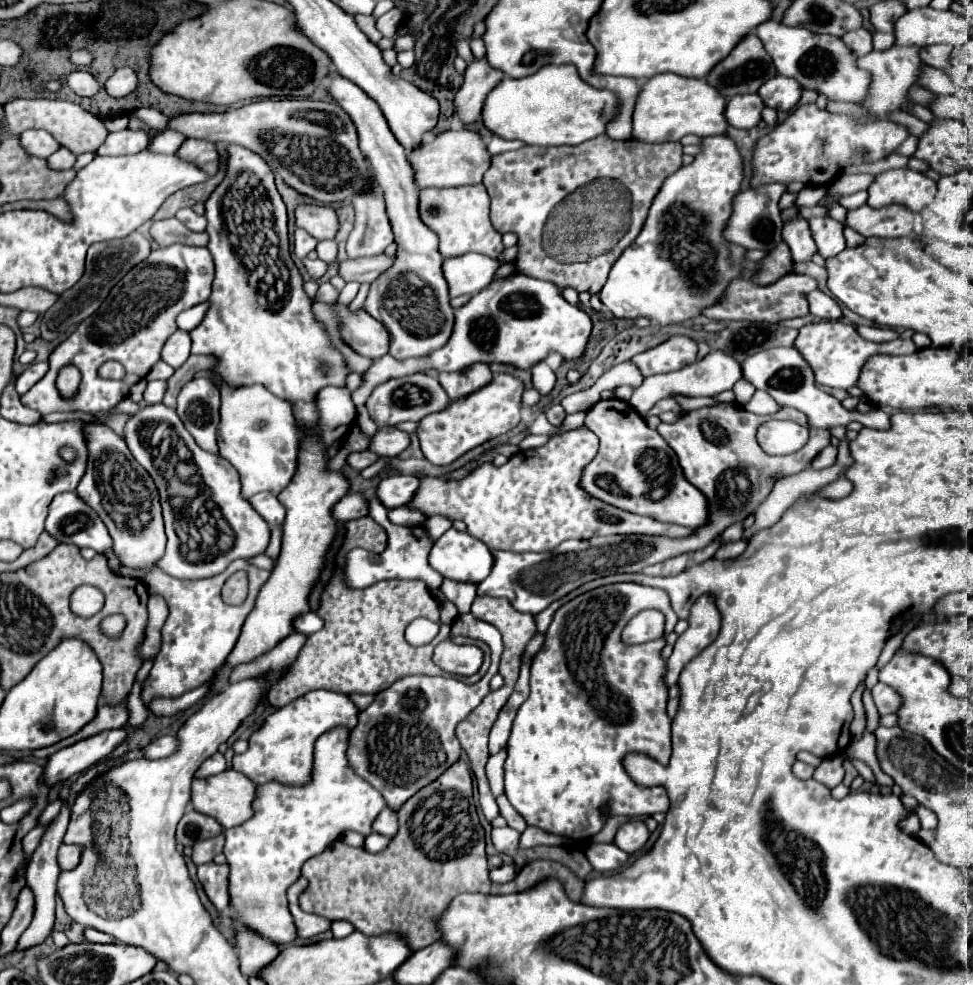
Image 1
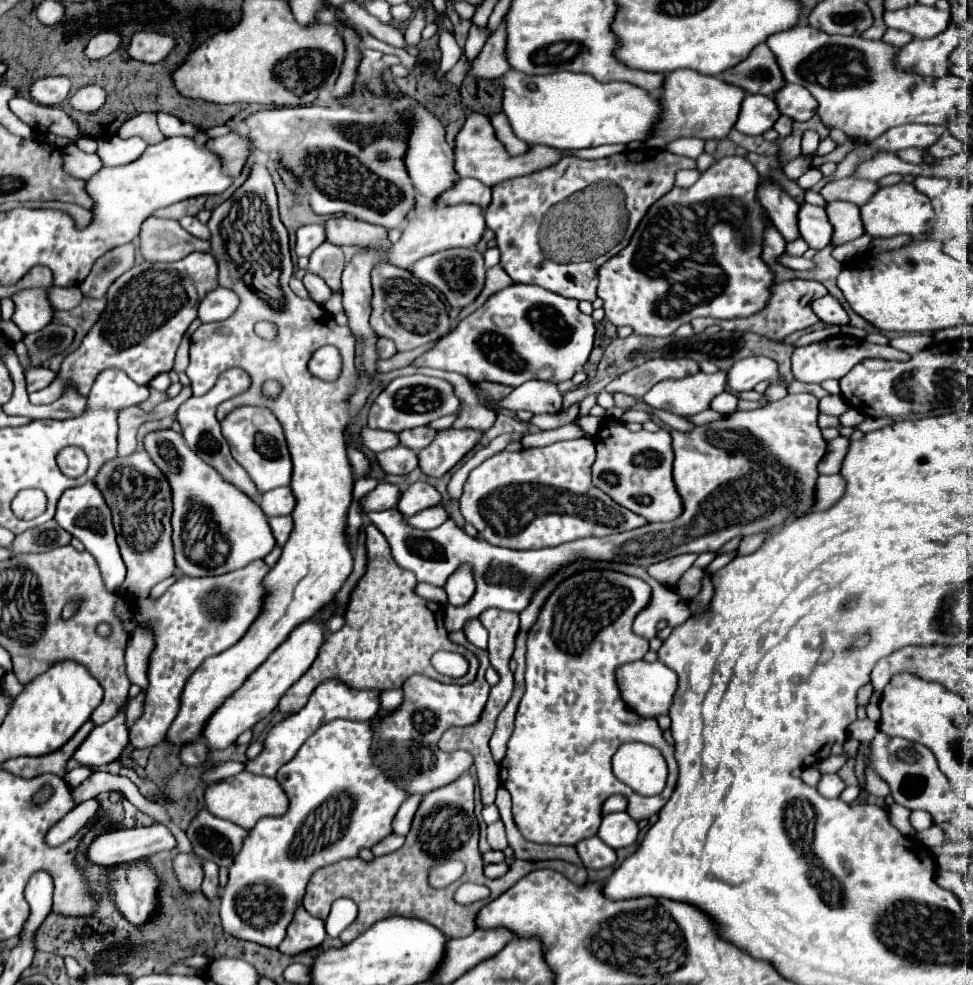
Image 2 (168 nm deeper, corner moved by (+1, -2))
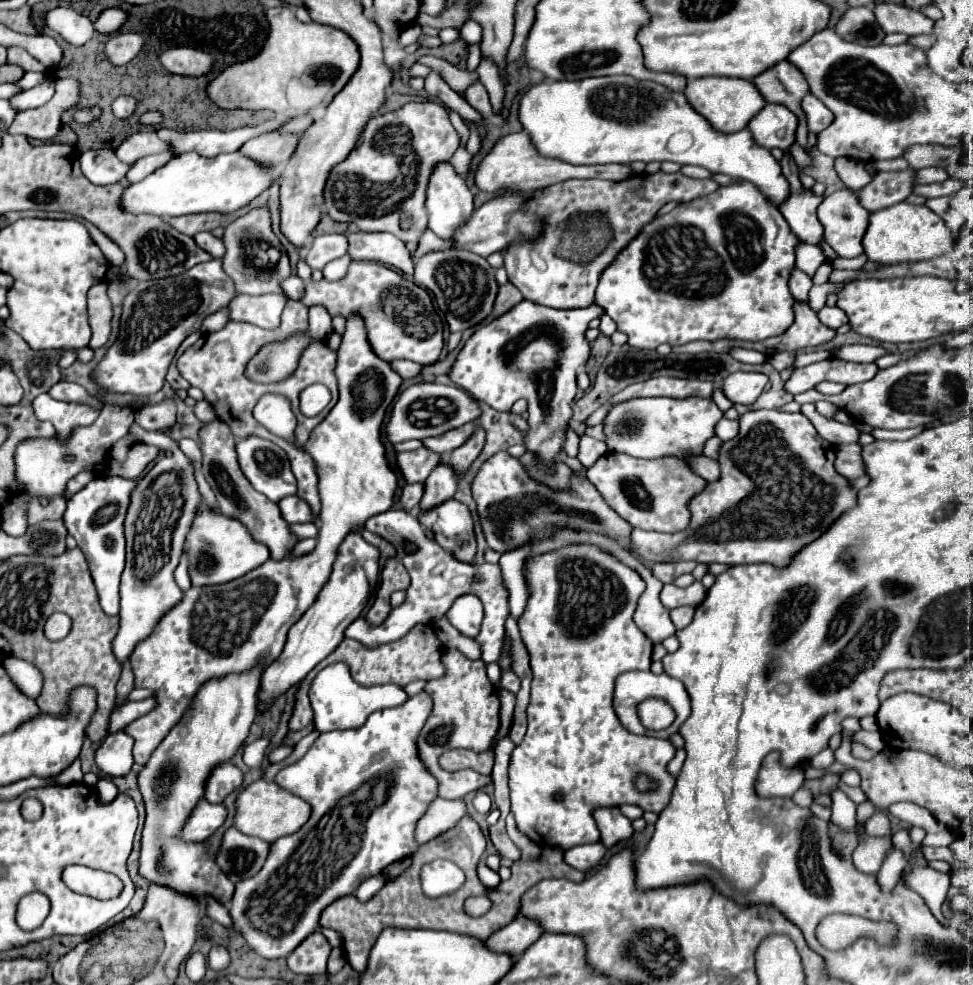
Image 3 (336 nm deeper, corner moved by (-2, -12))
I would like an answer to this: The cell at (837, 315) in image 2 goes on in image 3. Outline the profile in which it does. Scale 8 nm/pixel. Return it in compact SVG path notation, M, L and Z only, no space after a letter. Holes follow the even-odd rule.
M824 306L824 308L818 312L818 318L820 318L822 324L826 324L826 326L832 328L832 330L840 328L842 324L848 324L848 316L846 316L838 306L834 306L834 308Z

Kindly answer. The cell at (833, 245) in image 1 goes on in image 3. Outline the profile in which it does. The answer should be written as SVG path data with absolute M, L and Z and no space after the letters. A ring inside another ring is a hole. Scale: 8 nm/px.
M804 190L800 194L790 192L790 196L780 204L780 212L786 218L788 226L796 236L800 236L806 244L818 244L822 236L822 224L816 216L816 208L824 198L814 194L812 190Z

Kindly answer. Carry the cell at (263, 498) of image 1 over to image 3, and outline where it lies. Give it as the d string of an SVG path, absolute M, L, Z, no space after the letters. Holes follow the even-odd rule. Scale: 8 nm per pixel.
M288 496L278 502L280 512L288 524L298 524L298 522L314 522L316 516L312 508L298 496Z

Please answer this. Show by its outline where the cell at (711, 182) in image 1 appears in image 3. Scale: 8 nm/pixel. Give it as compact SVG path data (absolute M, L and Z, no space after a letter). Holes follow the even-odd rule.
M734 182L730 186L720 186L716 192L708 194L704 198L696 198L688 204L680 204L670 214L654 218L650 224L646 224L642 228L642 232L602 272L600 284L596 288L596 304L606 310L606 314L618 324L618 330L628 336L628 346L632 346L636 350L656 350L660 344L678 346L678 344L688 344L694 340L708 340L708 342L724 340L724 338L750 340L750 342L766 340L766 338L782 334L794 322L794 310L792 310L794 300L788 290L788 278L790 278L792 270L796 268L794 250L798 244L800 244L800 238L790 232L790 228L788 228L784 216L780 214L780 210L776 208L776 204L772 204L760 192L760 188L754 188L754 184L748 184L748 182Z

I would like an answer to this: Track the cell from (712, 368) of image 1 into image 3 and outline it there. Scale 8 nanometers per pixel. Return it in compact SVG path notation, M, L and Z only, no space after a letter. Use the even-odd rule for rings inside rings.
M634 398L614 404L604 418L604 442L610 452L622 452L634 458L660 460L676 456L686 462L686 456L700 456L704 442L714 436L722 412L714 400L704 398Z

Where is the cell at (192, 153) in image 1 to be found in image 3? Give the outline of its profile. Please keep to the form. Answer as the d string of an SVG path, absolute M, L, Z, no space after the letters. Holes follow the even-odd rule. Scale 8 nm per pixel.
M266 132L258 138L248 140L248 144L244 144L244 148L240 148L240 152L244 152L246 156L260 160L262 164L284 164L290 160L290 156L294 154L296 146L298 146L300 136L298 134L286 134L286 132Z

